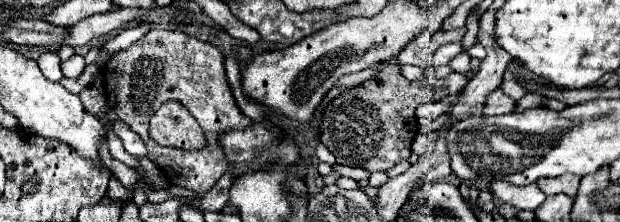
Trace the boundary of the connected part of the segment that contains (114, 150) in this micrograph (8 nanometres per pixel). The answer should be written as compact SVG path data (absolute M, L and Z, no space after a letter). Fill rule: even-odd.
M112 124L108 126L108 135L107 135L107 144L110 150L110 153L114 159L117 159L127 166L135 168L139 171L139 164L137 158L128 154L122 145L119 137L114 133Z

